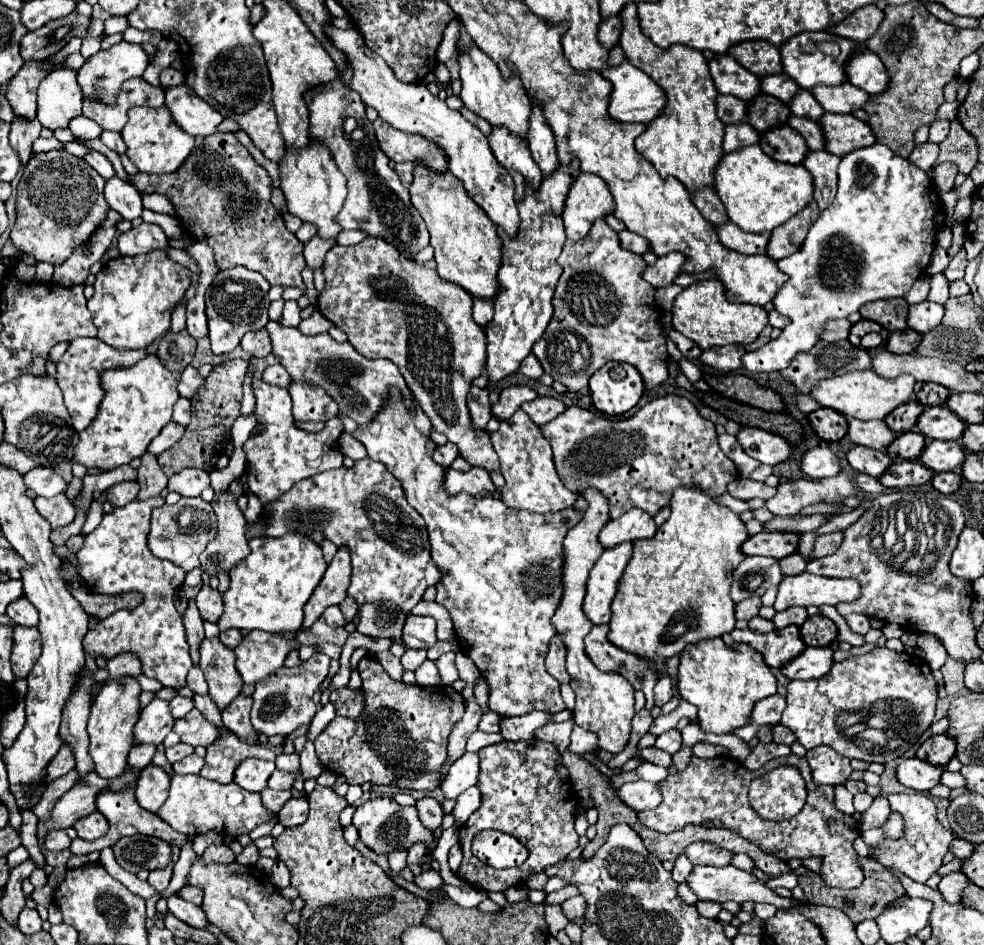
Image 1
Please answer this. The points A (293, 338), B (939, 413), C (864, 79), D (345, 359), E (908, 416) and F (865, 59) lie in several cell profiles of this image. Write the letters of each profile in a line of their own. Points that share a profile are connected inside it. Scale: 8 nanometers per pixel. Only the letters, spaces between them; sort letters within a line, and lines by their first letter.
A D
B
C F
E

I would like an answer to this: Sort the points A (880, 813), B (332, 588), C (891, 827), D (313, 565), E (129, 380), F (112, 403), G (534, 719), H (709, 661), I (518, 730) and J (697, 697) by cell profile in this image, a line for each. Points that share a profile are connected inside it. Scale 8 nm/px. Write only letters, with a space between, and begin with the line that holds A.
A
B
C
D
E F
G I
H J

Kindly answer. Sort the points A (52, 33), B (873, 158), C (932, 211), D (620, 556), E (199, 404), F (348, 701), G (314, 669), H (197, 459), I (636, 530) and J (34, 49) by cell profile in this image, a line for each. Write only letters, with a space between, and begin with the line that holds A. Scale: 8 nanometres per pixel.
A J
B C
D
E H
F
G
I

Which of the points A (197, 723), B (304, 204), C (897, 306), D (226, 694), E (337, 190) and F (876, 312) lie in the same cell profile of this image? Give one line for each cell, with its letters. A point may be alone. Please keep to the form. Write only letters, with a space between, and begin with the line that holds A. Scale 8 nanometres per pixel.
A
B E
C F
D

